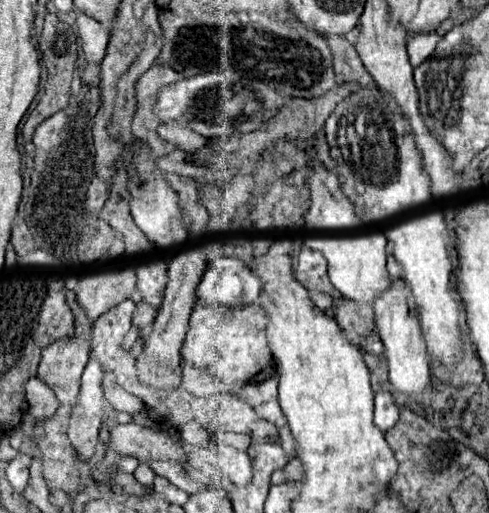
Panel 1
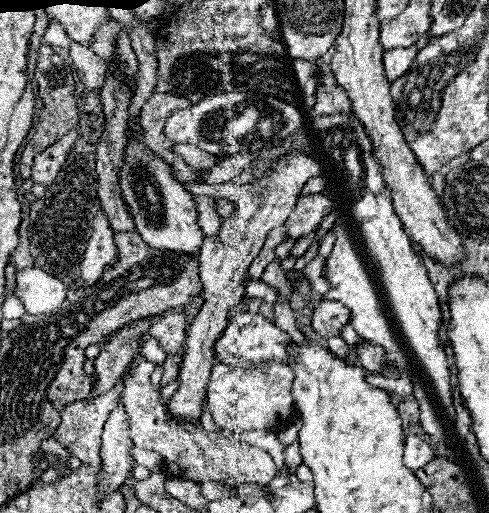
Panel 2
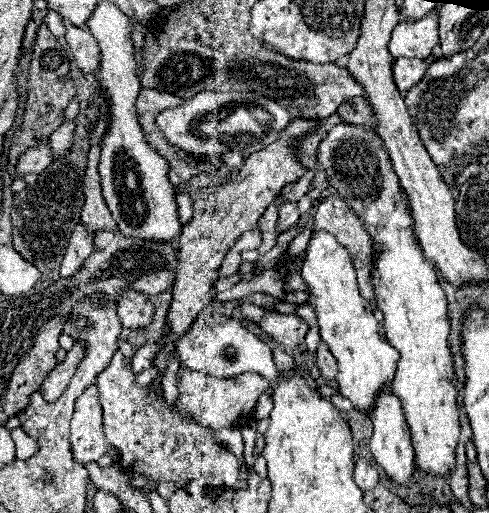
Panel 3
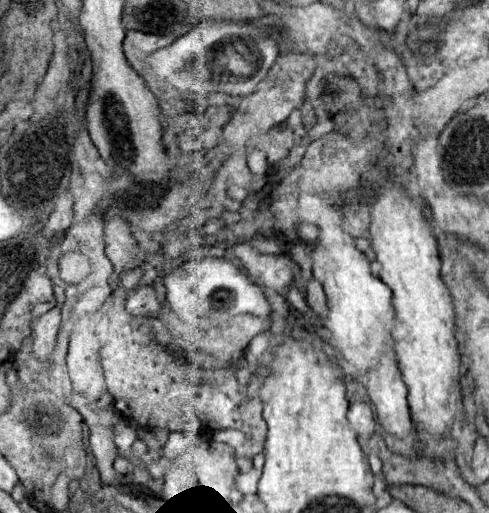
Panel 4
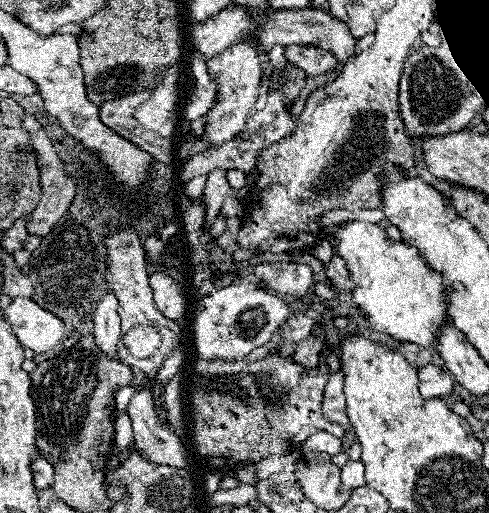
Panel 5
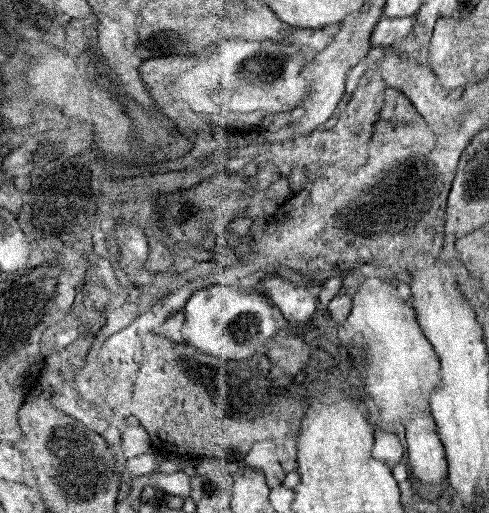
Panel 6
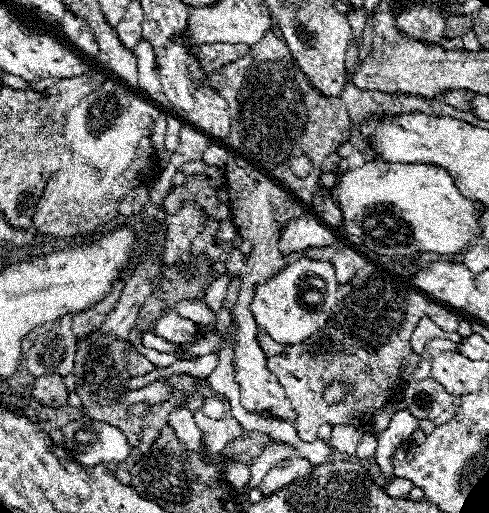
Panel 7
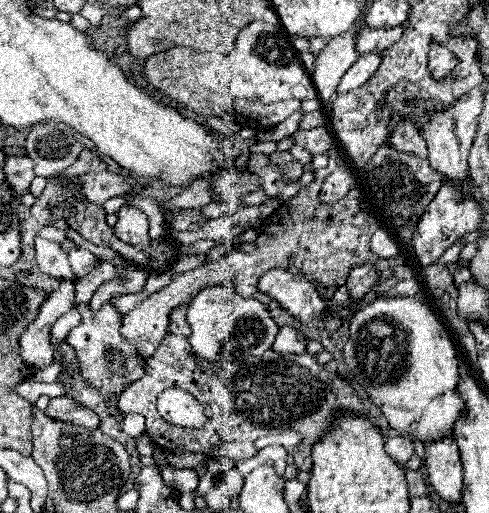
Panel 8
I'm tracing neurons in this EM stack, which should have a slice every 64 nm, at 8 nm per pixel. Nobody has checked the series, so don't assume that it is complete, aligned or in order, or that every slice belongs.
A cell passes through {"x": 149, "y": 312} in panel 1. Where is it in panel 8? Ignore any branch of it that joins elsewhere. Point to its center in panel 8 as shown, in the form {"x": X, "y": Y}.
{"x": 178, "y": 317}

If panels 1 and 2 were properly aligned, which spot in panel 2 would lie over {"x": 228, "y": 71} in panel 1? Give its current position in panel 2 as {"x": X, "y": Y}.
{"x": 232, "y": 93}

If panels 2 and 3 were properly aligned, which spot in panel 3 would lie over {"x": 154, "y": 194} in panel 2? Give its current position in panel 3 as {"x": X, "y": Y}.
{"x": 133, "y": 188}

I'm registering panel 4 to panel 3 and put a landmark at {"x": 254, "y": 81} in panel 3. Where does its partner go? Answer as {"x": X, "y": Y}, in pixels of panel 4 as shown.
{"x": 240, "y": 21}

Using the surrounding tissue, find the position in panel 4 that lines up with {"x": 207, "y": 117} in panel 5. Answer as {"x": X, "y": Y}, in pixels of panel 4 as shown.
{"x": 257, "y": 95}

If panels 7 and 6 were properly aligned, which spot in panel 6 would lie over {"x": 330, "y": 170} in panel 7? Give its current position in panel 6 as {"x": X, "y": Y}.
{"x": 380, "y": 278}

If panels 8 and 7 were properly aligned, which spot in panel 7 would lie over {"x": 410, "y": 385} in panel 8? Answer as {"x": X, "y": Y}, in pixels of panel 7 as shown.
{"x": 434, "y": 219}

